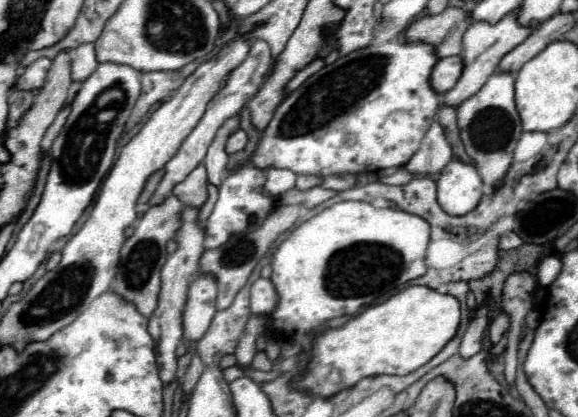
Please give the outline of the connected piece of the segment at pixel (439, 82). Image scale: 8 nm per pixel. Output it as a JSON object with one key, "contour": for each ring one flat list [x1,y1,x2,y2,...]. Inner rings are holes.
{"contour":[[445,57,439,59,433,73,431,73,431,85,437,93,445,93,455,87,459,77,463,75,463,59,461,57]]}

